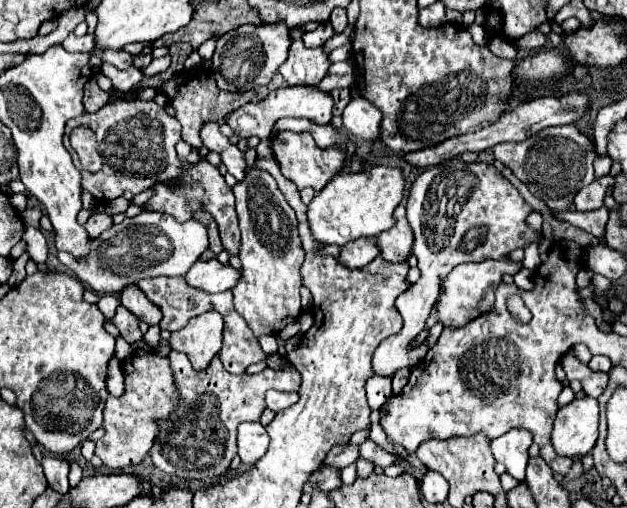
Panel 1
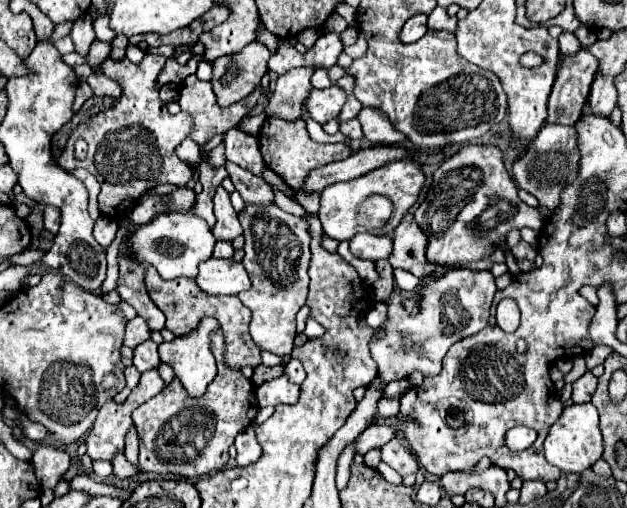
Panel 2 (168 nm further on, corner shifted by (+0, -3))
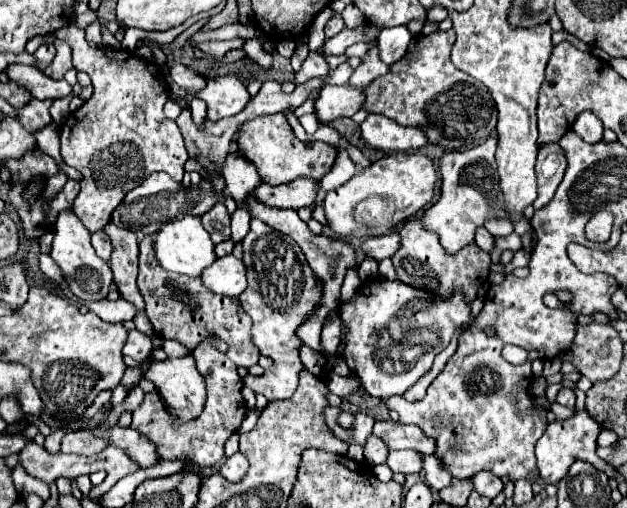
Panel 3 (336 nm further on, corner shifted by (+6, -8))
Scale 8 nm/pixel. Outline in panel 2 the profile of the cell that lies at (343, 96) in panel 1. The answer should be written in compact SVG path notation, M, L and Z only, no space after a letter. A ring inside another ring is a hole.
M340 120L338 122L340 124L340 132L344 134L344 136L348 136L348 138L354 138L354 140L360 140L362 138L362 128L360 128L360 124L356 122L356 120Z

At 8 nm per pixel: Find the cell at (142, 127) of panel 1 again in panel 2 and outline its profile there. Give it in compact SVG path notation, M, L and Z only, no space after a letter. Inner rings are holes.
M146 54L140 64L132 64L130 60L114 62L106 58L102 62L104 74L122 80L122 96L114 102L110 110L104 110L92 116L88 122L80 124L68 138L66 148L58 156L58 164L64 170L84 168L92 172L102 190L98 194L100 212L112 220L126 218L130 206L150 188L158 184L188 184L192 180L192 170L176 156L174 148L186 138L190 132L190 116L178 112L172 116L166 110L166 104L158 96L156 78L164 68L166 58L156 54ZM76 138L84 138L88 142L86 160L74 158L74 142Z

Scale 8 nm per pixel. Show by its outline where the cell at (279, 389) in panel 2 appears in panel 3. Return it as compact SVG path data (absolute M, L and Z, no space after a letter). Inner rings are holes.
M260 219L250 221L250 231L244 237L242 245L244 245L244 257L242 259L244 259L246 271L248 271L248 287L240 295L240 305L244 307L244 311L252 319L254 345L260 349L262 355L266 355L266 357L270 357L274 361L274 367L270 367L262 377L246 375L244 385L250 387L254 393L262 393L268 401L288 399L288 397L294 395L294 391L298 387L298 373L304 369L304 365L300 361L302 341L296 337L296 329L308 319L308 315L314 311L314 307L318 305L318 301L322 297L322 291L318 287L318 277L310 269L302 249L296 245L296 241L292 241L290 237L284 237L280 231L268 227Z

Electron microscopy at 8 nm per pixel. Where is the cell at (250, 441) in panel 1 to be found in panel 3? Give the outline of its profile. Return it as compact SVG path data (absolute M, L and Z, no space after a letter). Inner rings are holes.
M236 453L232 457L226 459L226 463L220 467L220 475L228 481L240 481L240 477L244 477L248 469L248 461L242 453Z

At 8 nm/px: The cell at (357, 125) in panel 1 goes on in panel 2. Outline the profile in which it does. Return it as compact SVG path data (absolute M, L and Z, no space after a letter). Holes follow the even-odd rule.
M362 108L356 116L362 124L364 138L372 144L400 144L406 140L388 120L388 116L380 108Z

